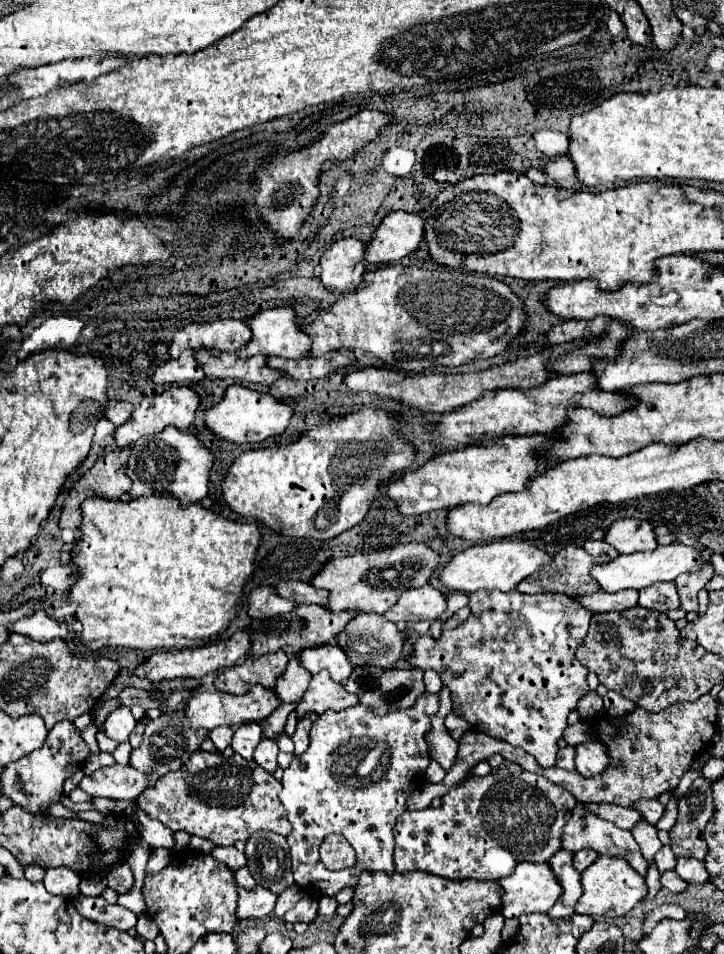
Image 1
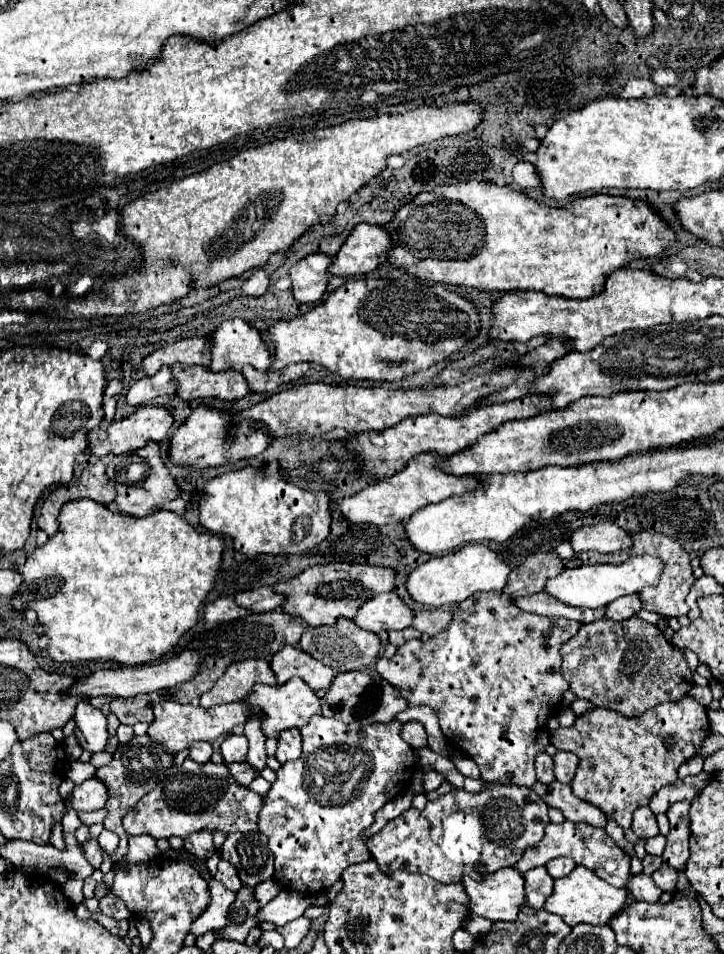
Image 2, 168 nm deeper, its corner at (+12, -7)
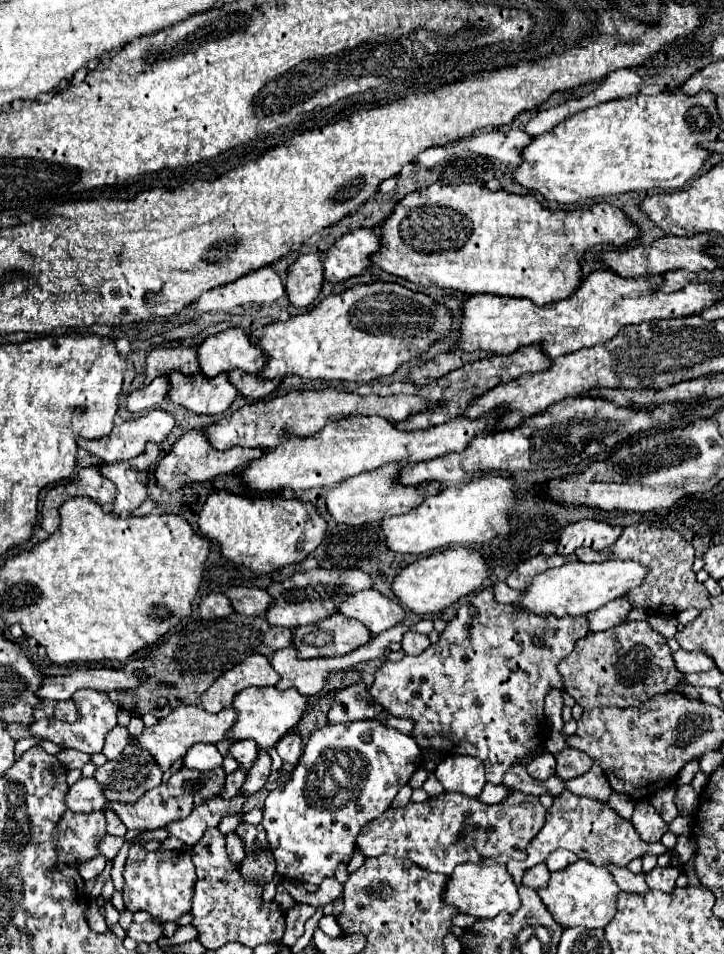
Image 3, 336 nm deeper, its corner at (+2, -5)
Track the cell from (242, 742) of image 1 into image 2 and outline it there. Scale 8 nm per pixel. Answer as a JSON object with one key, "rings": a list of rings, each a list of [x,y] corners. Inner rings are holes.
{"rings":[[[228,735],[222,745],[220,745],[224,763],[232,763],[232,761],[246,761],[246,753],[248,753],[248,739],[244,735]]]}

